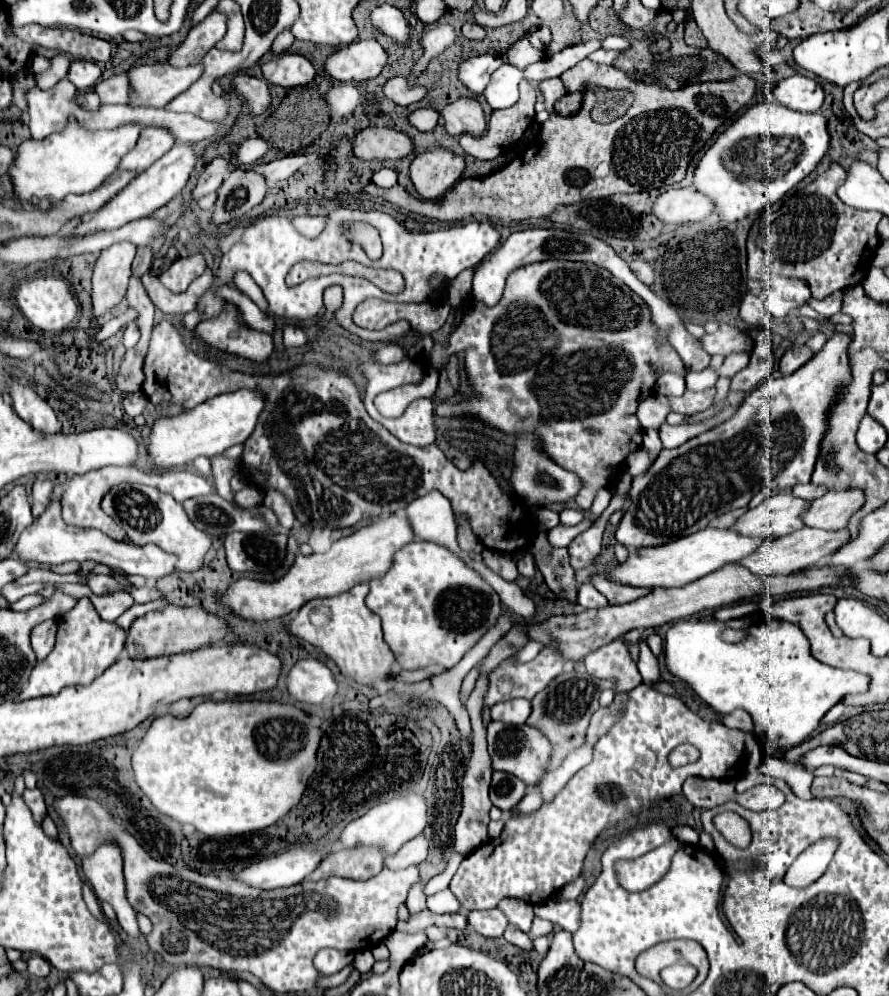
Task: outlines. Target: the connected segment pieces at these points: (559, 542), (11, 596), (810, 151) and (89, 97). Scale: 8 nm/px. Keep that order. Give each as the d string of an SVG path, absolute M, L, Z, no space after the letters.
M581 521L579 525L575 527L567 527L567 525L557 525L553 529L547 531L547 541L553 545L553 547L567 547L581 531L585 531L589 527L587 521Z
M9 583L9 585L5 585L3 587L3 595L7 597L7 601L9 603L13 603L13 601L19 601L23 595L29 595L29 593L39 593L41 589L45 589L47 587L47 583L33 583L33 585L25 585L25 587L19 587L19 585L13 585L13 583Z
M755 103L737 121L727 125L725 131L711 143L711 147L699 159L693 173L693 187L715 203L713 213L721 221L741 221L747 215L763 209L765 205L779 201L787 191L791 191L817 167L827 149L827 119L821 113L797 113L775 103Z
M85 91L85 93L79 93L79 105L87 107L87 109L97 109L101 105L101 101L97 99L95 91Z

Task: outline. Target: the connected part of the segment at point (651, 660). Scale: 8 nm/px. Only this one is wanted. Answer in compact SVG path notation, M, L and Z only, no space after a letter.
M639 639L639 649L641 649L641 655L639 655L637 667L639 667L639 673L643 675L643 681L645 681L645 683L649 683L649 685L653 685L653 683L661 681L657 659L653 657L651 649L647 647L647 643L645 643L643 639Z

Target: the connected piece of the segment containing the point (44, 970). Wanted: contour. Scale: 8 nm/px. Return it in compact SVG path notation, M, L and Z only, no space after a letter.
M31 955L27 965L29 965L27 969L29 975L35 975L35 977L47 977L51 971L51 965L45 959L41 959L41 955Z

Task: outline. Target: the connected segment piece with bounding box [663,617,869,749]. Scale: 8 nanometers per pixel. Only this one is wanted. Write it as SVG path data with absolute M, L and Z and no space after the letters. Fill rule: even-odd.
M749 617L733 619L727 623L705 623L697 619L685 619L677 621L671 625L665 637L665 647L663 647L663 663L675 679L683 681L703 703L707 703L711 709L719 713L729 713L733 709L745 709L753 723L755 723L755 733L764 733L767 742L773 749L791 749L803 743L813 731L817 731L819 721L823 715L839 703L847 693L865 692L865 687L869 685L869 677L857 671L845 671L845 669L833 669L829 665L823 665L811 655L811 645L805 633L787 621L781 619L769 619L765 623L759 623ZM723 627L733 627L733 629L743 629L747 637L739 643L725 643L725 641L715 641L707 647L707 657L705 657L705 647L699 647L699 637L719 637Z

